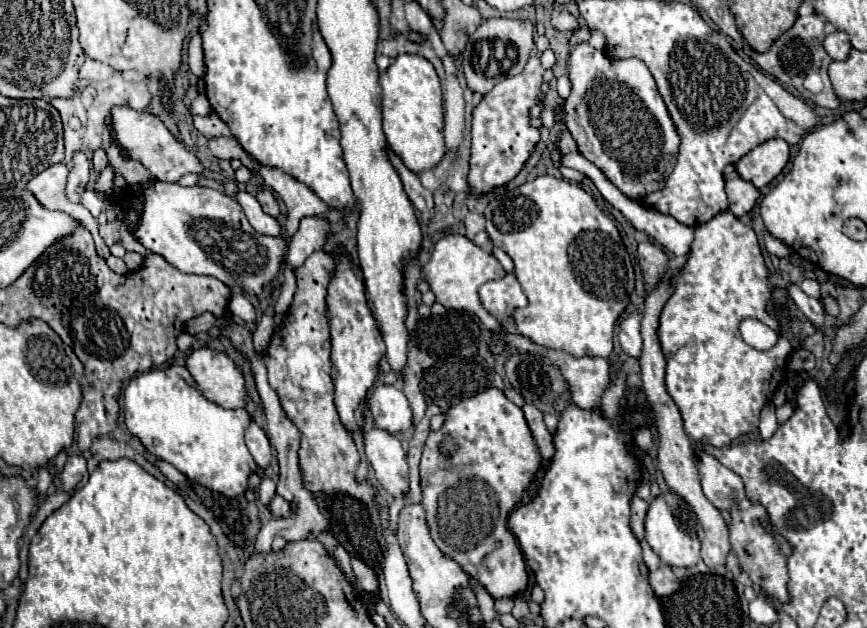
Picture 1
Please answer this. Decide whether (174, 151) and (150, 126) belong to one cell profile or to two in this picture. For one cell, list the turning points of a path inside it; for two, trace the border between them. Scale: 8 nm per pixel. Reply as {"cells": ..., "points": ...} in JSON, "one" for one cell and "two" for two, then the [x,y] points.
{"cells":"one","points":[[162,138]]}

